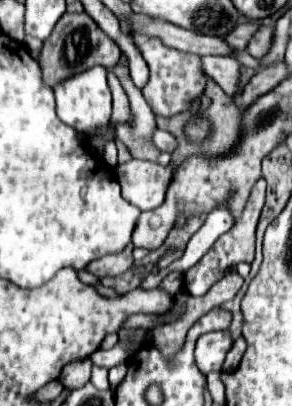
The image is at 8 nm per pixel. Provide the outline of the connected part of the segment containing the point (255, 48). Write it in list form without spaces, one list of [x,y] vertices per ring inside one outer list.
[[[261,26],[259,32],[251,38],[251,42],[247,46],[247,52],[255,58],[263,58],[271,48],[271,40],[273,40],[273,28],[271,26]]]

